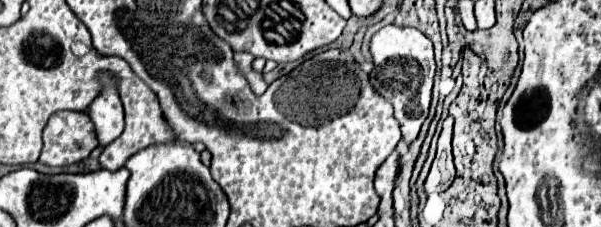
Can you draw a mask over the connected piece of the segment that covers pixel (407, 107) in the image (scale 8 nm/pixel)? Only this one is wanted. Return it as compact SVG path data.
M387 25L373 35L371 55L373 55L375 69L371 71L369 81L375 87L375 91L393 105L395 119L399 121L403 131L403 139L411 143L417 139L419 129L429 113L431 87L435 77L433 43L417 29Z

